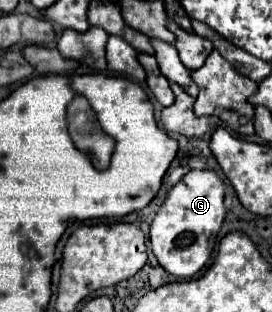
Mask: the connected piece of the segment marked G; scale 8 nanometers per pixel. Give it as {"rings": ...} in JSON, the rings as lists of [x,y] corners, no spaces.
{"rings":[[[189,171],[167,195],[163,205],[159,207],[151,231],[149,241],[153,255],[159,265],[179,279],[193,279],[209,261],[217,233],[223,225],[223,183],[215,171]]]}

